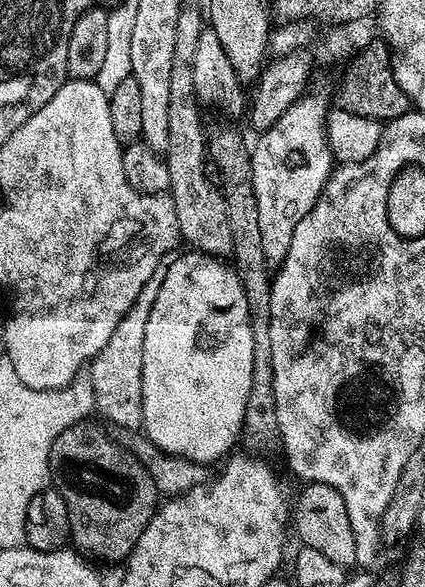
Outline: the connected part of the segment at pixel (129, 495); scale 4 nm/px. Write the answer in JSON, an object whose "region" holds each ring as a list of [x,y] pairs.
{"region":[[[94,420],[77,422],[52,444],[50,453],[52,486],[64,496],[70,521],[69,541],[79,551],[91,550],[106,562],[118,562],[130,557],[140,532],[148,528],[160,495],[152,476],[136,460],[136,456],[118,442],[113,442]]]}

